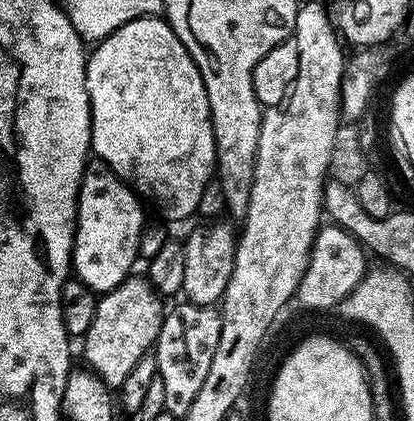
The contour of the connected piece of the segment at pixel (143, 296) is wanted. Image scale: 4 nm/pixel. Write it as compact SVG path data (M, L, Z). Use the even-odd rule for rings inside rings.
M129 277L122 285L97 298L94 321L90 321L90 329L82 337L87 370L93 371L110 389L119 389L130 369L155 348L165 317L166 307L160 304L163 303L161 296L147 278L136 278Z

